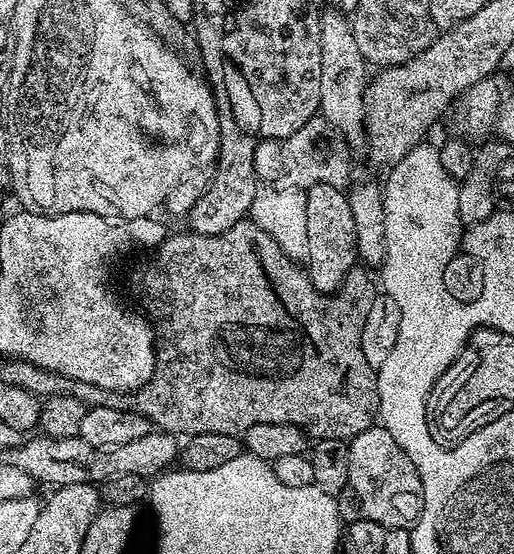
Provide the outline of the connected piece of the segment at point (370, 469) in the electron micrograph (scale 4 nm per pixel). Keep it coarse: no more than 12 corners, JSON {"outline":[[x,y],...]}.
{"outline":[[382,424],[350,438],[344,522],[410,530],[423,474]]}

